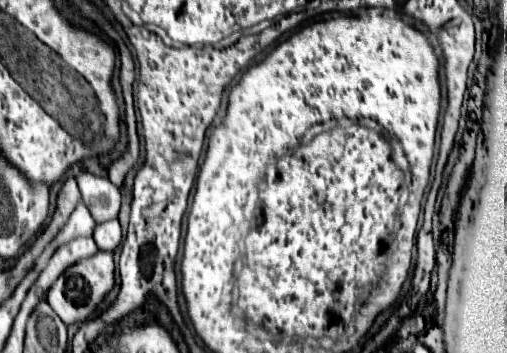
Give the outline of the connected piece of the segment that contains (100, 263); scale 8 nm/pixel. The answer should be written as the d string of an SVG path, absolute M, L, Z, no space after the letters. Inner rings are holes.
M98 250L94 256L86 260L78 260L78 264L72 264L58 280L52 284L50 292L46 294L46 300L58 312L58 316L64 320L64 324L74 324L74 322L84 322L96 306L102 302L102 298L112 290L114 286L114 262L112 262L112 252L102 252Z

